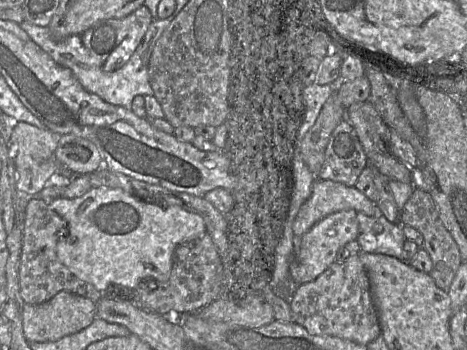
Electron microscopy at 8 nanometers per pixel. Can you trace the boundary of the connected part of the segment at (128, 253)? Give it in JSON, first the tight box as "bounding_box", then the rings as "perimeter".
{"bounding_box":[48,187,207,292],"perimeter":[[[92,187],[81,197],[57,197],[48,203],[68,225],[68,234],[56,246],[58,259],[76,277],[101,292],[111,285],[135,289],[145,278],[166,282],[171,274],[175,248],[207,233],[200,215],[178,205],[162,207],[148,203],[122,189]]]}

